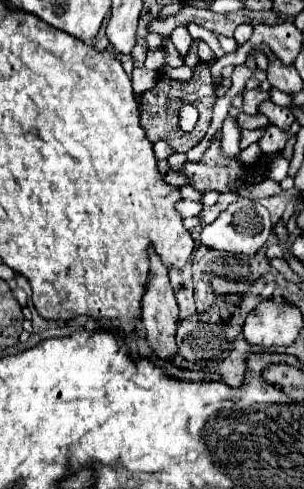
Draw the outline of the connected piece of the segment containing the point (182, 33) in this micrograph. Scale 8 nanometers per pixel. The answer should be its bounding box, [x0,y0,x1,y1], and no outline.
[171,26,191,56]

